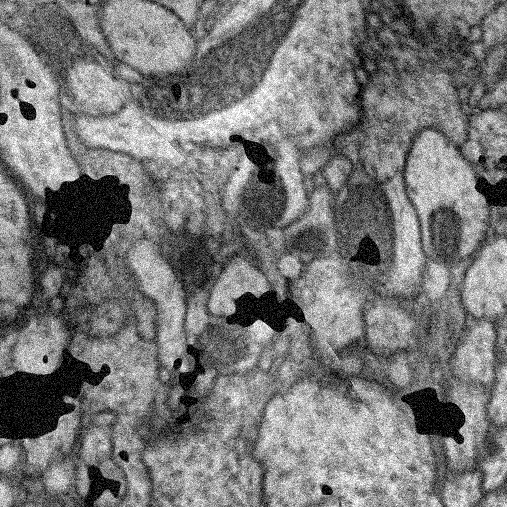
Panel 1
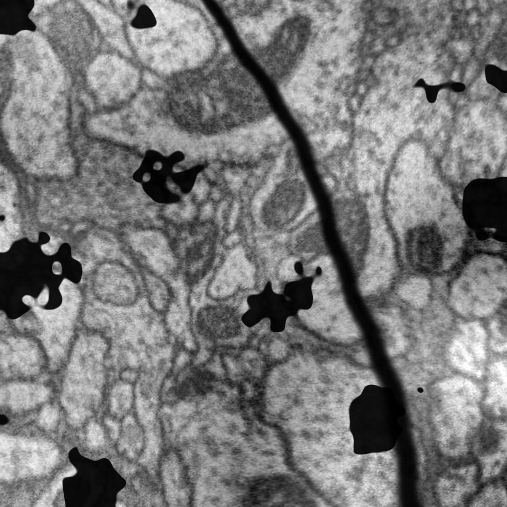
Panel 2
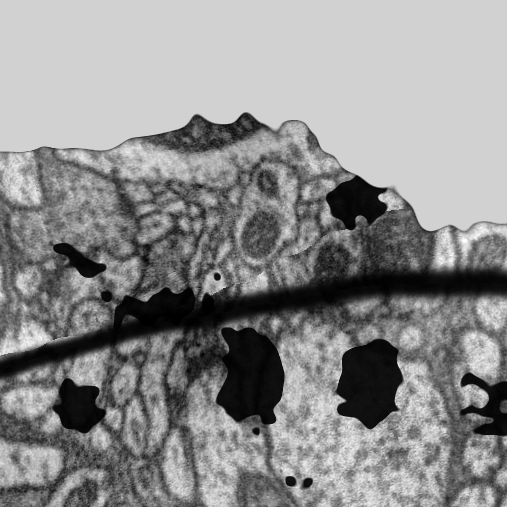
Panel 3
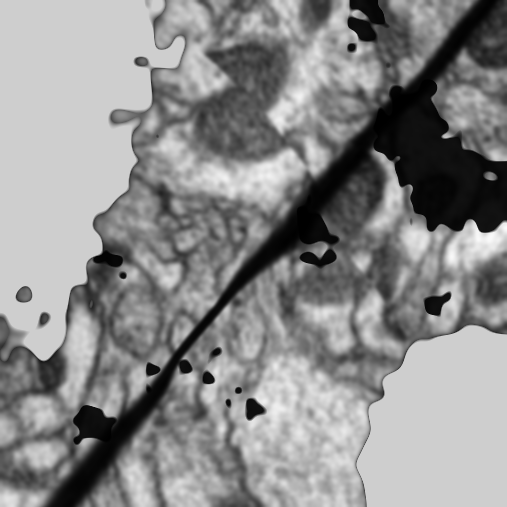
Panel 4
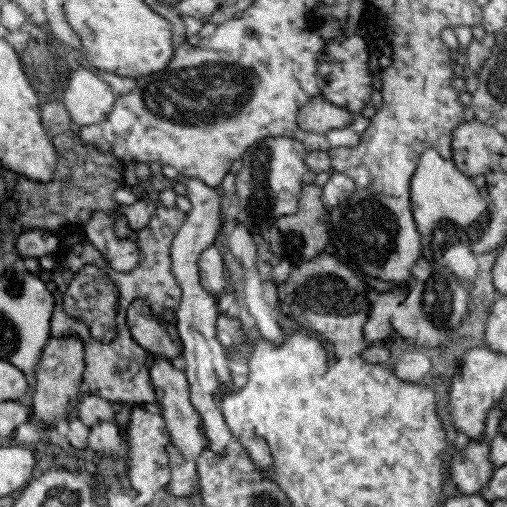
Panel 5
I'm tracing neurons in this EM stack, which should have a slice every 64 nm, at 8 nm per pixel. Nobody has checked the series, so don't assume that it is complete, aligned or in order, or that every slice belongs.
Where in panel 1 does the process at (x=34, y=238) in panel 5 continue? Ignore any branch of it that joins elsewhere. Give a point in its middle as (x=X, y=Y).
(x=52, y=282)

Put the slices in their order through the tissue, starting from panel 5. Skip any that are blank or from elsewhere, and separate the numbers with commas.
5, 4, 3, 2, 1

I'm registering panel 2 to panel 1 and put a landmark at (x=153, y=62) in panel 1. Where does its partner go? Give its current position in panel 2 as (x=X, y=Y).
(x=176, y=63)

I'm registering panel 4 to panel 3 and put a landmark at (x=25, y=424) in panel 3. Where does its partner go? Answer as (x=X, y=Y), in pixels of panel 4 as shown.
(x=32, y=478)

